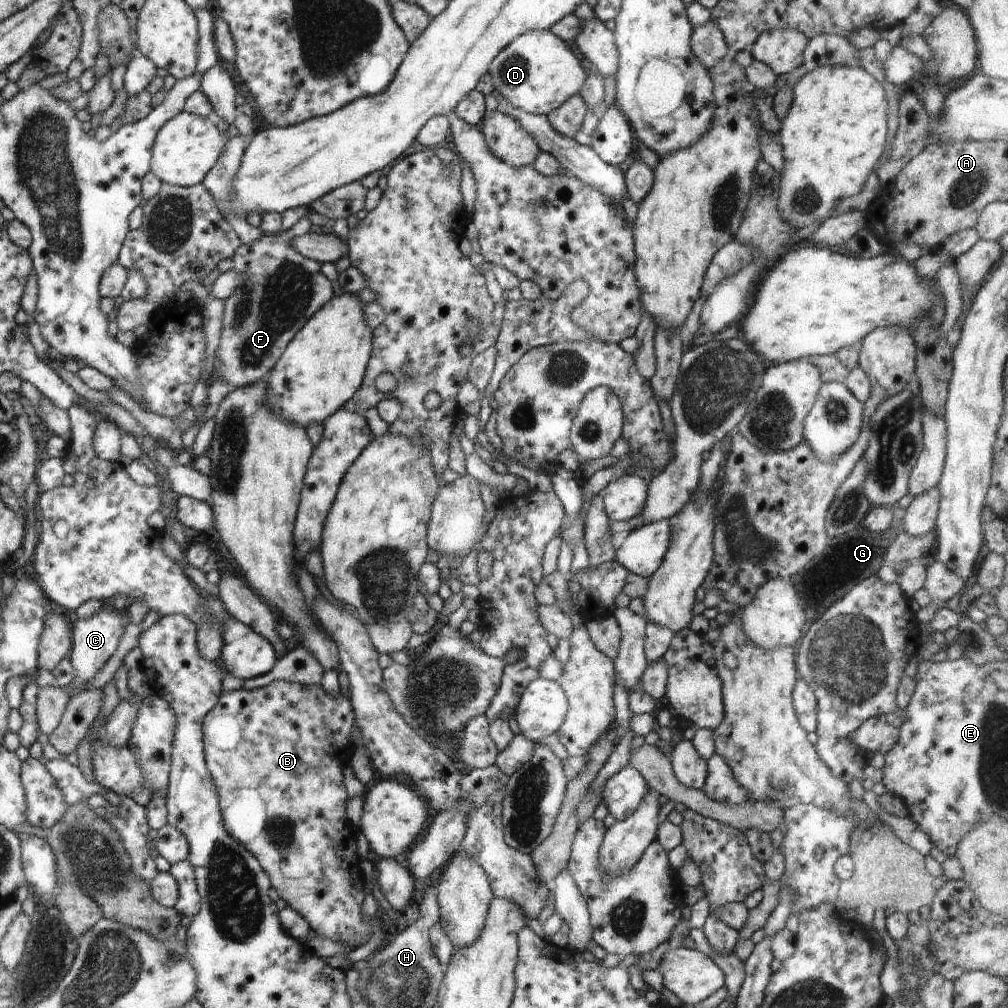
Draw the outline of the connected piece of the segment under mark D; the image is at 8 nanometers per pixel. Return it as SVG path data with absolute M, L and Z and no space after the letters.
M532 30L514 38L494 58L489 74L494 89L514 108L534 115L548 115L560 108L570 96L579 94L588 74L584 73L580 58L574 56L568 44L550 30Z

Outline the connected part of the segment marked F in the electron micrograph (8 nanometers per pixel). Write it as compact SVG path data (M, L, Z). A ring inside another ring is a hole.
M307 219L302 220L292 230L280 234L263 235L258 242L240 244L230 259L233 270L240 274L242 282L230 298L224 300L224 314L222 314L222 332L220 332L220 346L217 350L218 372L231 391L242 389L265 378L282 357L284 350L294 336L310 321L310 318L334 296L331 280L321 272L323 264L308 259L293 248L292 237L308 230Z

